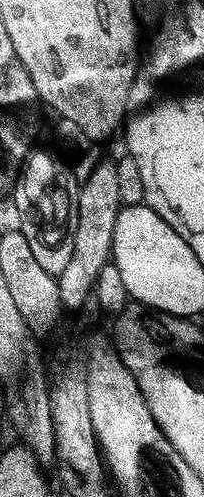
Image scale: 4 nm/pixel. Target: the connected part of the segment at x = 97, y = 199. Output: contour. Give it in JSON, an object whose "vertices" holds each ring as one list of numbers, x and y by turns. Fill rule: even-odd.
{"vertices":[[102,158,97,168,91,173,91,177,80,180,75,191,77,214,73,225,73,244,71,245,71,257,55,278,62,308,80,308,86,303,93,291,93,282,99,277,99,269,111,261,113,254,113,238,115,237,115,221,122,209,119,197,119,173,117,164,111,158]]}

